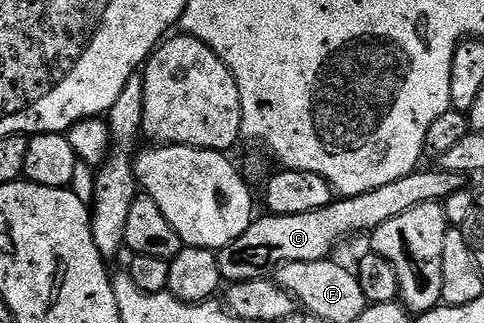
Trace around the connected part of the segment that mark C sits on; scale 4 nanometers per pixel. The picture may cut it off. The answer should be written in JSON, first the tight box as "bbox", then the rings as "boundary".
{"bbox":[217,166,468,281],"boundary":[[[432,166],[420,167],[414,172],[397,178],[397,182],[389,182],[385,186],[377,186],[377,190],[369,190],[365,194],[345,196],[332,199],[329,206],[321,206],[321,210],[309,210],[305,214],[285,214],[252,219],[249,230],[241,234],[241,238],[233,238],[229,246],[218,249],[217,255],[224,281],[245,281],[261,278],[274,273],[282,264],[289,262],[313,262],[326,260],[331,251],[346,236],[354,232],[370,234],[381,222],[389,222],[389,218],[398,218],[405,210],[413,210],[413,206],[436,204],[455,194],[457,190],[468,187],[468,177],[462,172],[446,172],[444,168]]]}

